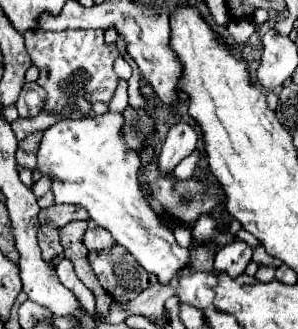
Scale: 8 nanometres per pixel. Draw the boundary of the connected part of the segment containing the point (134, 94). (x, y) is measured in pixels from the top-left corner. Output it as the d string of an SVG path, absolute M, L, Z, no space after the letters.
M127 51L122 54L122 57L130 64L133 70L132 77L128 80L127 93L129 106L133 108L144 108L146 106L146 100L139 92L139 80L141 78L140 70Z

